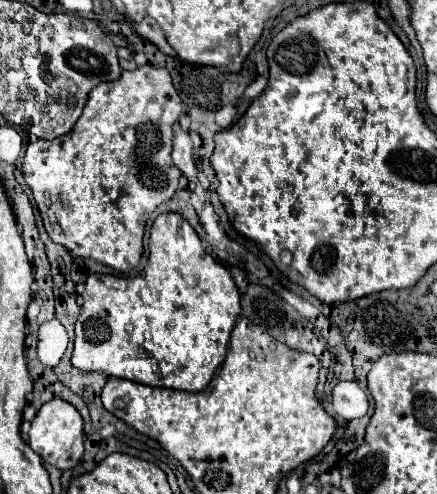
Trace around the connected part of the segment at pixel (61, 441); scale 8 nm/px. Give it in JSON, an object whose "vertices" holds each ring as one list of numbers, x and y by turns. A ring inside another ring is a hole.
{"vertices":[[49,400,41,406,37,416,31,422,29,430,29,446,33,452,41,456,45,464,53,464,61,470,75,468,85,454,85,434,83,434,83,418,75,406,65,400]]}

